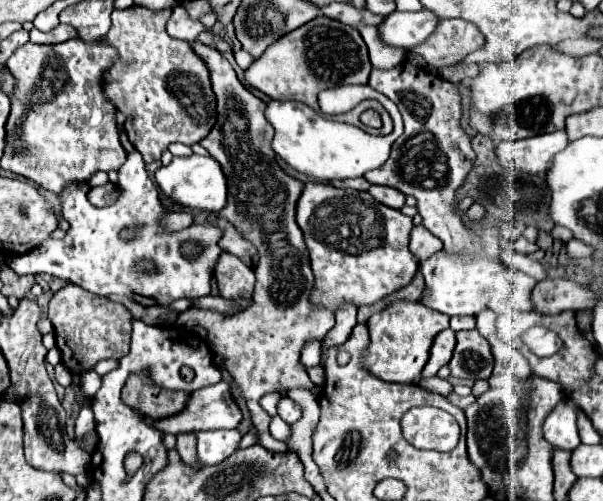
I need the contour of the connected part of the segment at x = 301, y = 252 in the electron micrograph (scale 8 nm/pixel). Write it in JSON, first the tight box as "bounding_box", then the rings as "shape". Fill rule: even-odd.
{"bounding_box":[176,41,334,453],"shape":[[[194,41],[192,45],[206,61],[212,89],[218,97],[218,121],[210,135],[200,141],[200,145],[220,163],[228,185],[228,203],[218,217],[228,219],[238,233],[258,249],[260,261],[256,267],[252,307],[232,317],[224,317],[214,311],[188,309],[178,315],[176,323],[186,329],[192,329],[196,323],[208,329],[208,345],[214,353],[224,357],[224,367],[240,387],[252,415],[252,423],[258,431],[258,443],[268,451],[286,453],[286,443],[276,441],[268,433],[270,417],[262,411],[258,401],[262,395],[272,391],[288,393],[294,387],[312,389],[312,381],[300,363],[300,349],[310,339],[324,339],[324,335],[334,327],[334,313],[314,307],[308,301],[314,287],[314,275],[302,231],[296,223],[296,203],[302,195],[304,183],[286,175],[274,159],[276,155],[270,147],[274,129],[264,117],[266,103],[254,97],[236,79],[234,69],[220,51],[200,41]]]}

